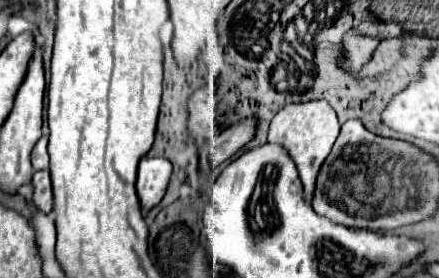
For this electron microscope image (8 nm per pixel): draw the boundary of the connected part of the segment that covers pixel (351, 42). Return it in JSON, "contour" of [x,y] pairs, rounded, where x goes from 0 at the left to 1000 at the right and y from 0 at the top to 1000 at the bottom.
{"contour":[[[795,112],[781,133],[781,162],[786,162],[786,198],[790,198],[781,205],[781,248],[790,248],[795,263],[818,263],[822,241],[845,212],[845,191],[863,162],[863,140],[827,133],[813,112]]]}

